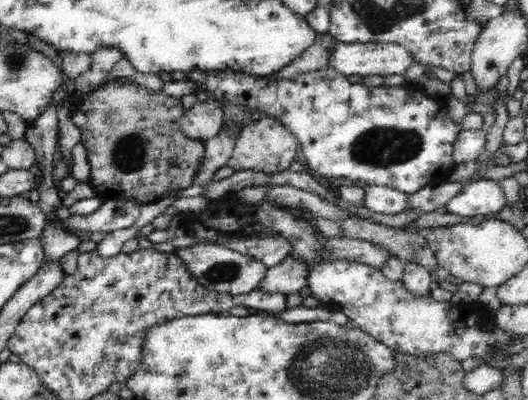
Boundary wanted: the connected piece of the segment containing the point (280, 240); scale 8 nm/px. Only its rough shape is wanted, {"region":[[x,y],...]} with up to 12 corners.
{"region":[[273,235],[213,239],[259,260],[267,270],[293,252],[287,238]]}

